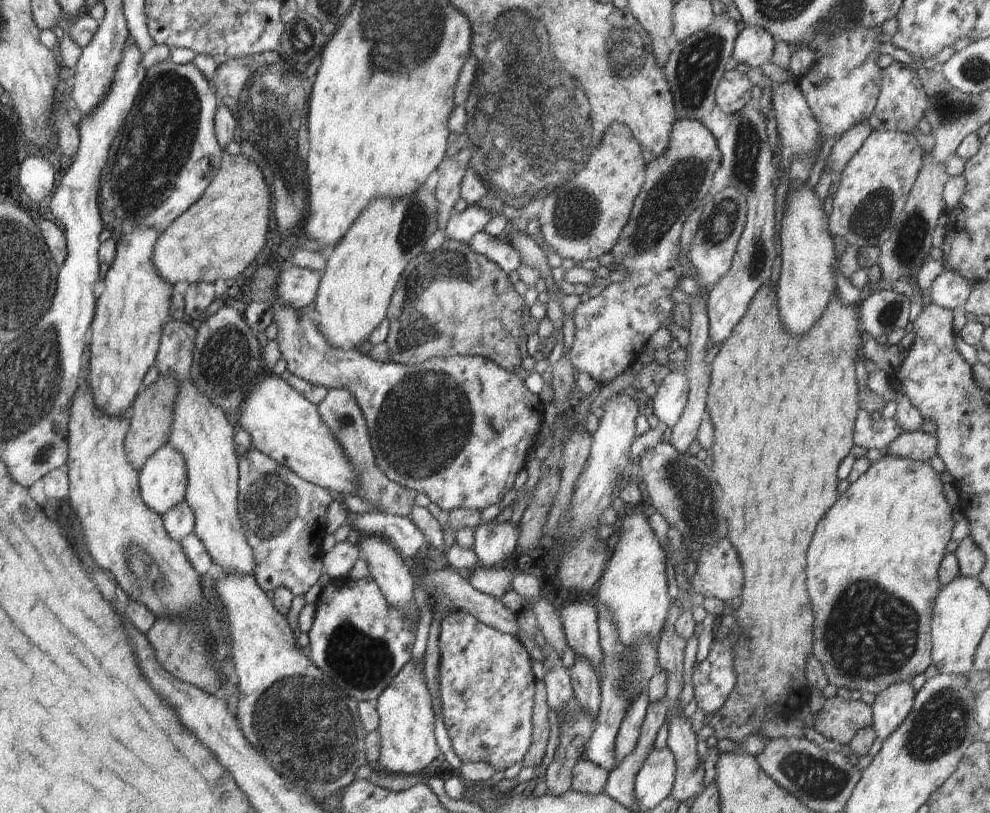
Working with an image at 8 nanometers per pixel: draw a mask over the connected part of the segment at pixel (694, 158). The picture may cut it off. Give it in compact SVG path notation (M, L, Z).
M678 119L674 122L673 127L671 128L670 133L671 142L669 147L664 151L664 154L655 157L651 163L648 163L645 167L645 181L636 196L633 207L631 208L631 213L629 216L628 222L625 224L625 227L622 229L619 241L613 246L611 250L614 254L614 262L620 264L620 269L626 269L630 273L630 277L620 283L611 284L605 288L600 295L597 297L588 299L584 303L580 303L576 310L573 312L574 324L575 324L575 335L572 348L569 352L569 359L572 361L576 371L583 373L588 373L594 380L600 385L610 384L617 376L620 376L626 369L630 368L632 364L637 362L640 355L644 352L645 348L648 346L647 342L650 336L656 332L659 328L665 327L666 324L670 324L673 321L672 310L675 306L675 303L672 302L670 298L670 293L674 288L679 286L680 280L684 276L682 271L682 265L678 260L679 252L679 240L681 237L681 228L685 223L685 220L694 212L694 209L700 205L704 204L705 197L709 194L710 186L712 186L712 178L714 173L717 172L718 168L721 166L721 154L717 145L717 140L715 136L706 128L705 124L702 124L699 120L696 119Z

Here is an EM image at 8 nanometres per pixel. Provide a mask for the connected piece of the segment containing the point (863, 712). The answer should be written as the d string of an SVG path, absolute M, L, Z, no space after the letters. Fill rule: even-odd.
M836 695L825 700L813 720L812 727L824 738L847 747L860 729L871 726L873 714L867 703Z

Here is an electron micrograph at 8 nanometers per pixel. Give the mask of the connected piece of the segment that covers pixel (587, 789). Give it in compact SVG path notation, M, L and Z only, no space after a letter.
M586 757L574 765L572 774L571 788L587 795L602 793L609 777L607 770Z

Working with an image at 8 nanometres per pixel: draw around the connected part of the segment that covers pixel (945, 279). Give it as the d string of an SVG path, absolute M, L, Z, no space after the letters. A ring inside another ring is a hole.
M944 270L930 286L931 302L939 307L954 311L956 308L964 310L967 298L970 296L971 290L969 282L958 273Z

